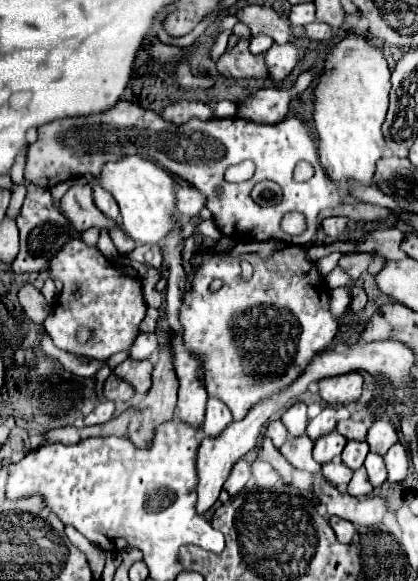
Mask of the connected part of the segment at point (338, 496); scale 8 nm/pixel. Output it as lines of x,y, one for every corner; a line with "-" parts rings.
323,477
313,479
313,493
327,507
329,515
337,515
341,519
349,519
355,525
377,525
381,523
383,515
387,513
385,499
381,497
365,497
355,499
349,493
339,493
331,483

